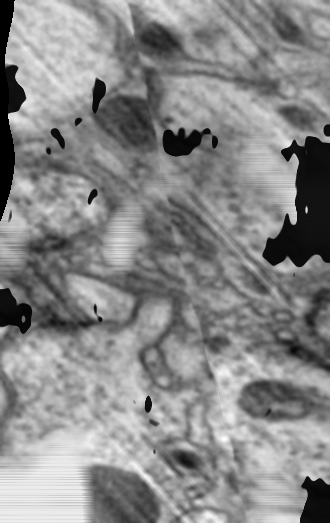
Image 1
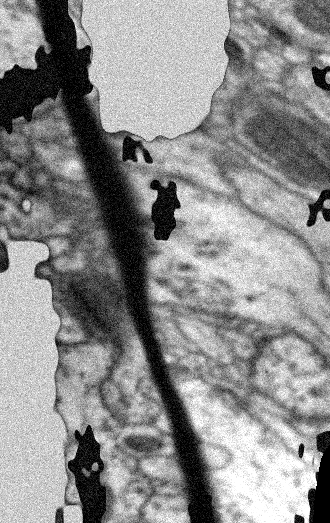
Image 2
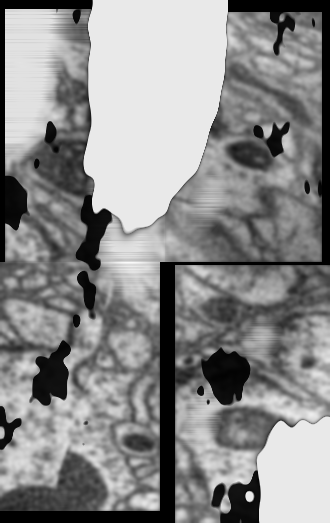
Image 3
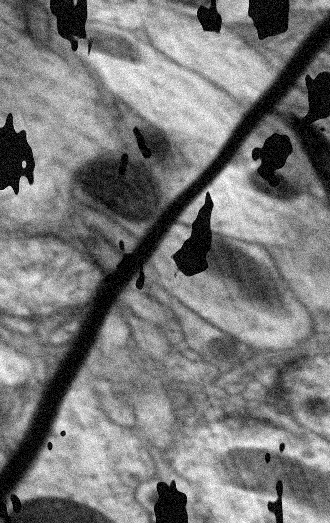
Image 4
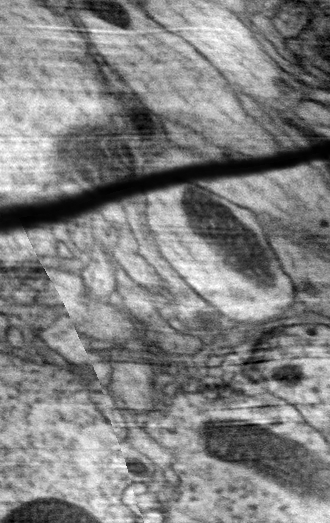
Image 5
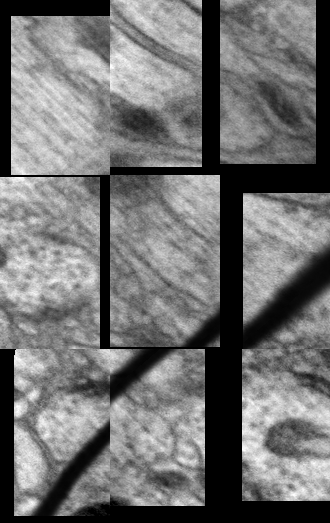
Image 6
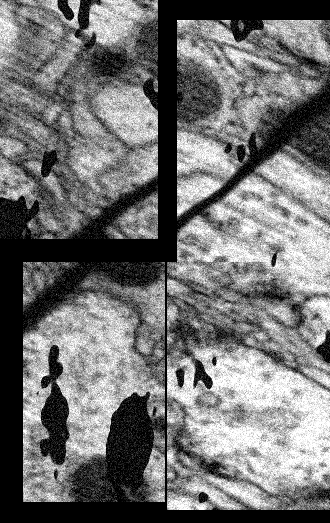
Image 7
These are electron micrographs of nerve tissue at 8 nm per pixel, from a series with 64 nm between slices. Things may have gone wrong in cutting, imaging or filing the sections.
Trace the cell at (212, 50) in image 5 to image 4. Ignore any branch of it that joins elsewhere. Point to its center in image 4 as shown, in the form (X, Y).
(215, 51)

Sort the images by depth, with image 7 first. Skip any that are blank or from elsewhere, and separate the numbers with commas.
7, 2, 6, 1, 3, 4, 5

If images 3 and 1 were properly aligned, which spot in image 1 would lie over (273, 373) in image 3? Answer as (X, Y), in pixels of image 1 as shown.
(308, 345)

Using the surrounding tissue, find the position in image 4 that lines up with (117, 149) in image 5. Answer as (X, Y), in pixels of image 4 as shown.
(142, 181)

